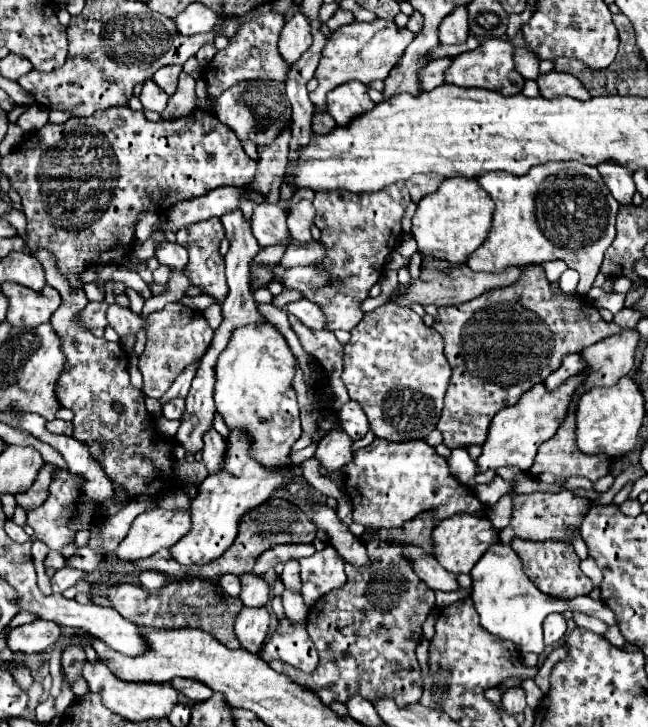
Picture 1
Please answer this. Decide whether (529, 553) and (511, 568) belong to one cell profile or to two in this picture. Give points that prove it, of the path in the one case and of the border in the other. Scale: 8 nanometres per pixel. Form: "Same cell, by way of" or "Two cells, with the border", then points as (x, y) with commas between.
Two cells, with the border (511, 545), (515, 554), (522, 560), (523, 572), (529, 577), (529, 580), (532, 580), (541, 592), (560, 599)

